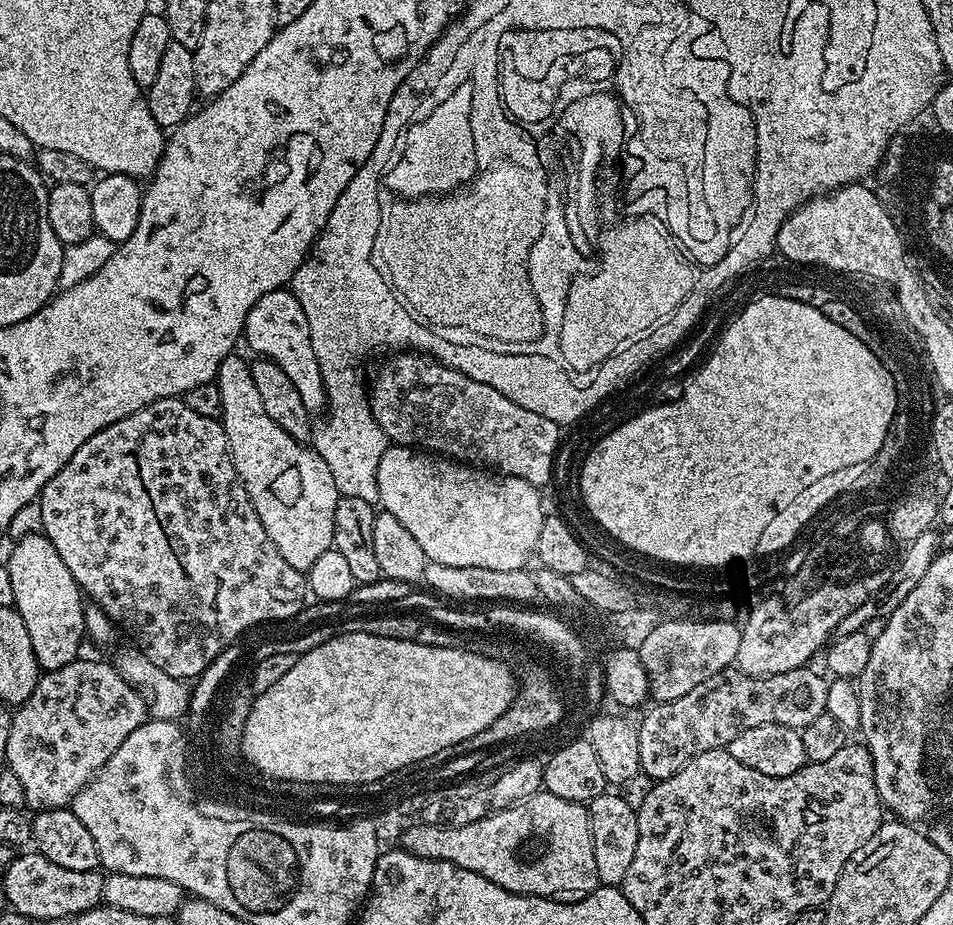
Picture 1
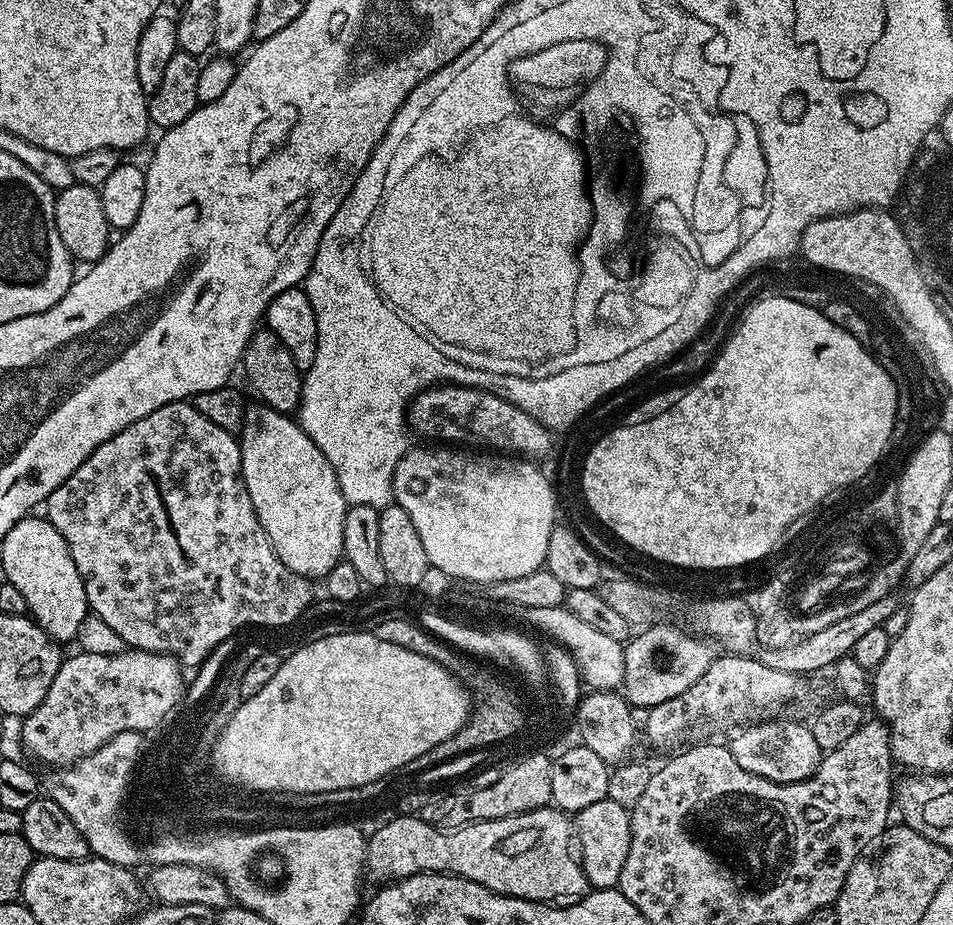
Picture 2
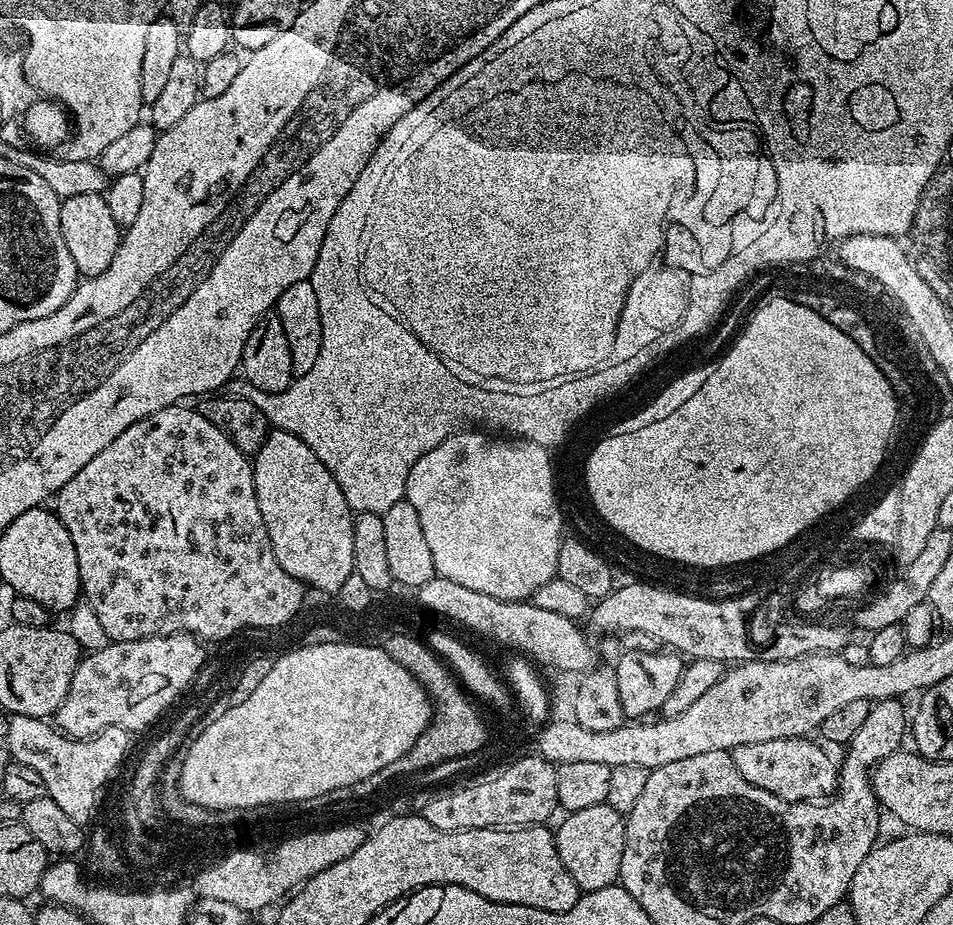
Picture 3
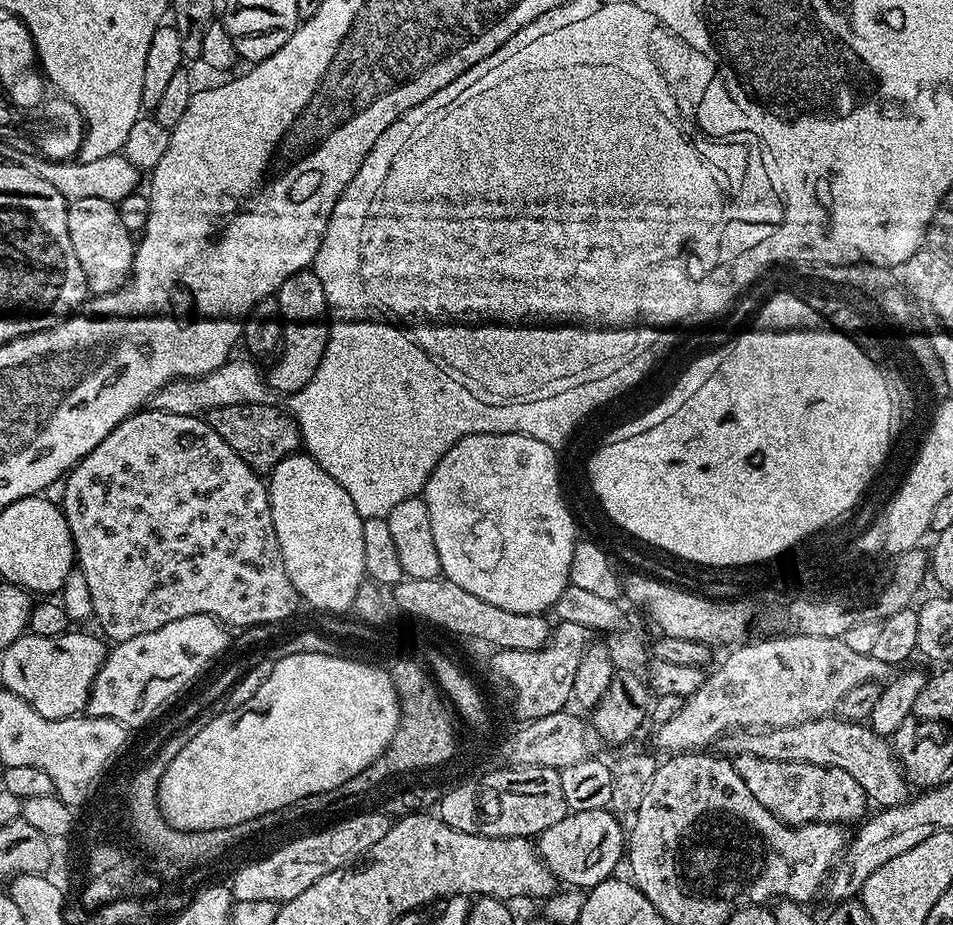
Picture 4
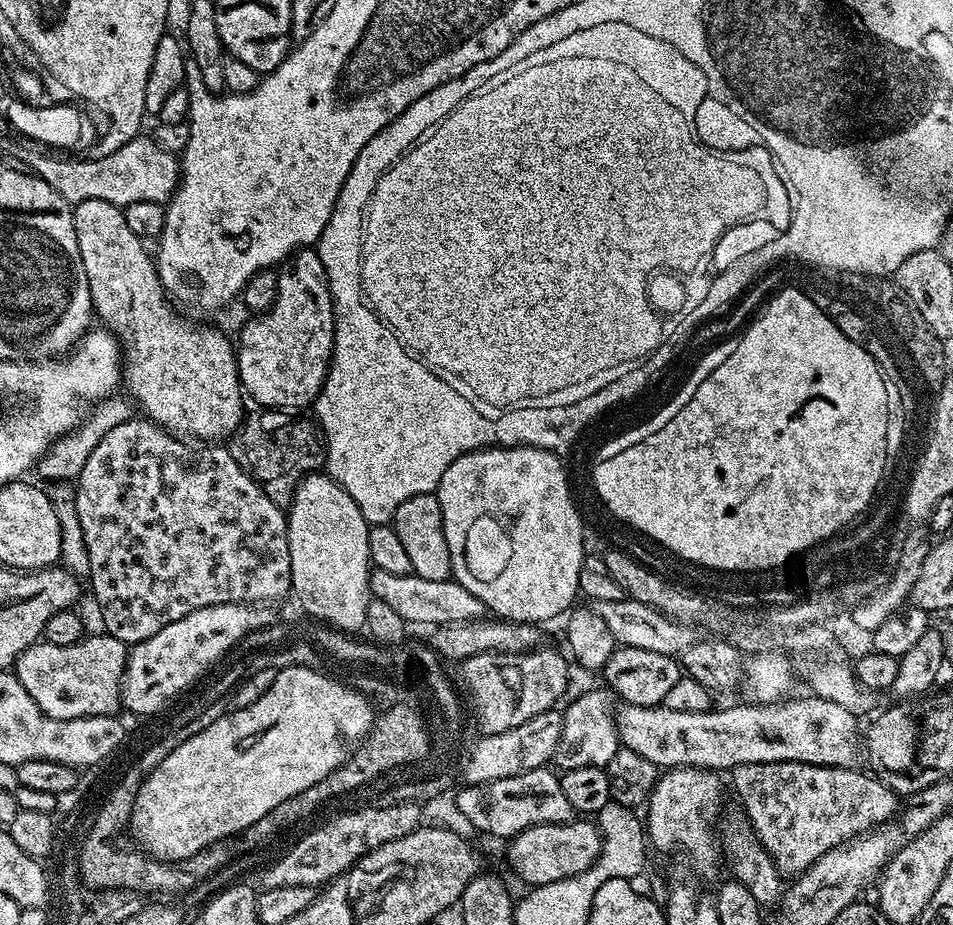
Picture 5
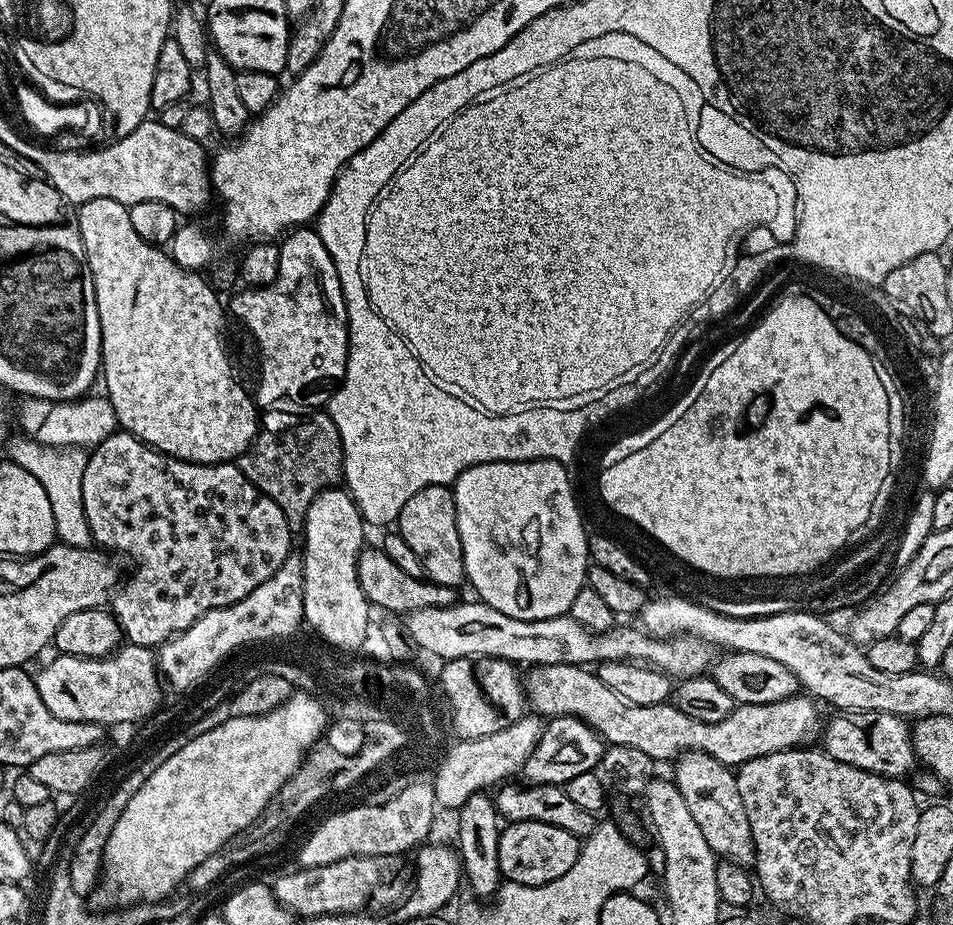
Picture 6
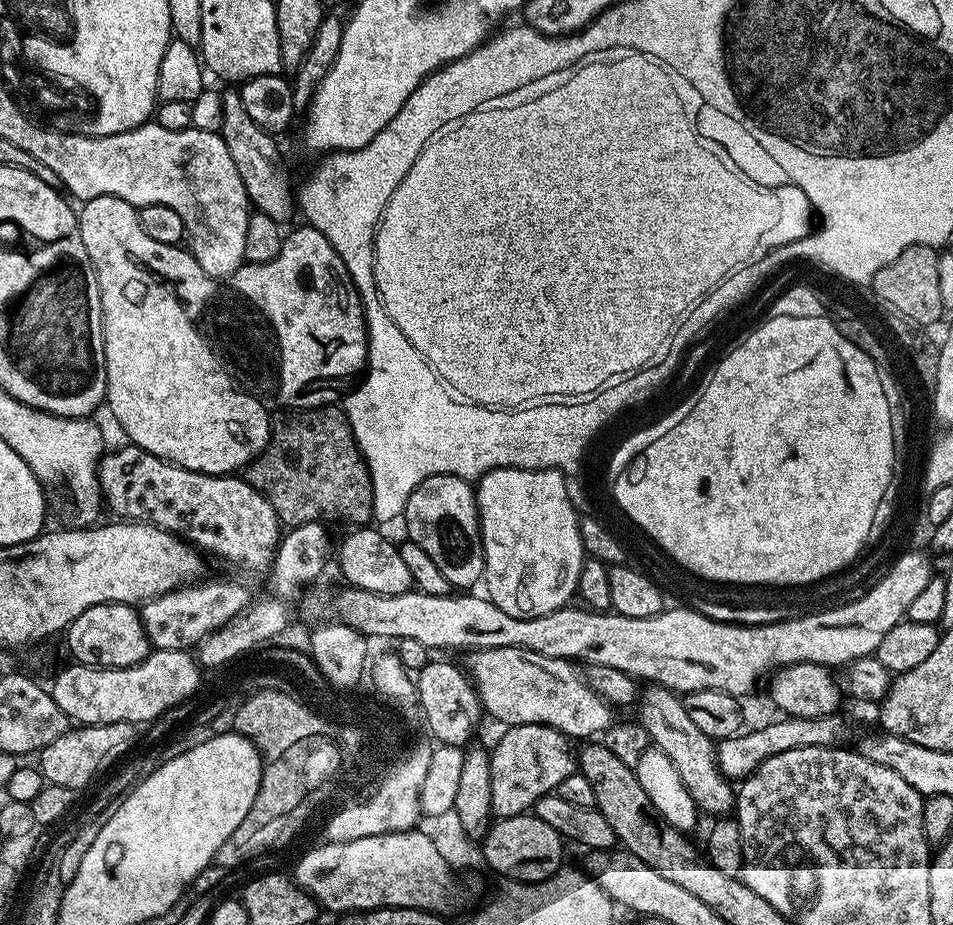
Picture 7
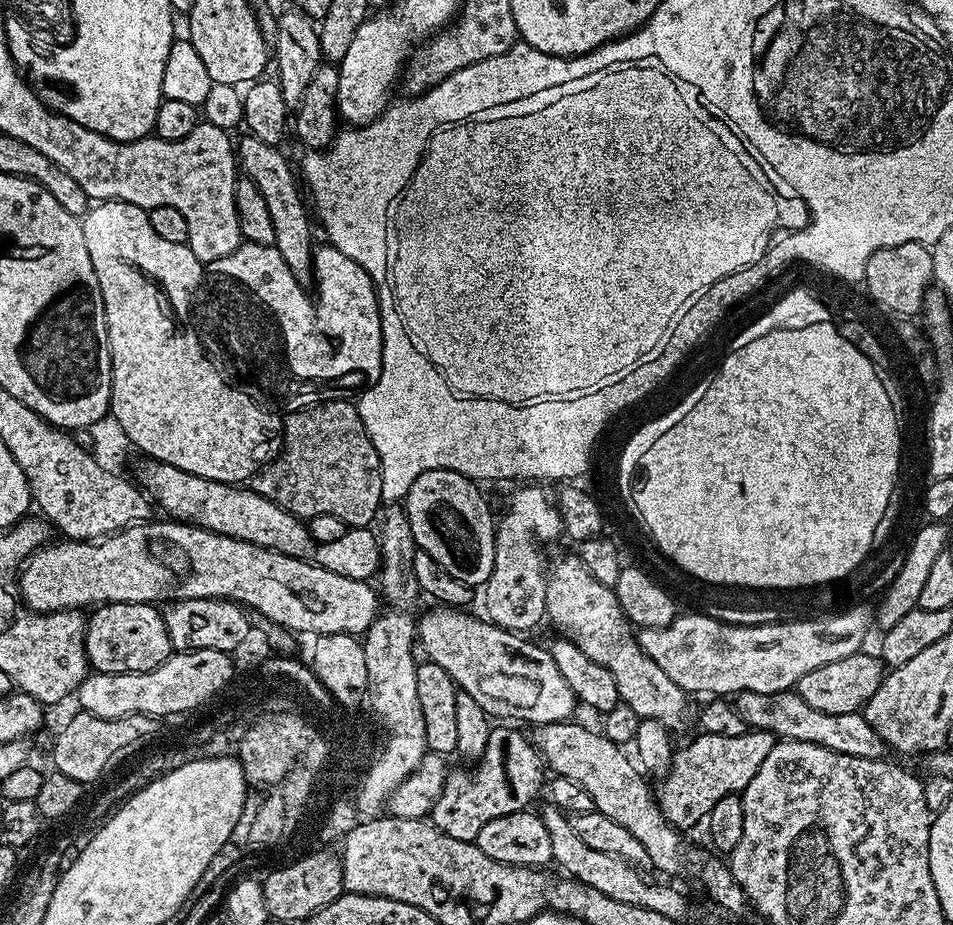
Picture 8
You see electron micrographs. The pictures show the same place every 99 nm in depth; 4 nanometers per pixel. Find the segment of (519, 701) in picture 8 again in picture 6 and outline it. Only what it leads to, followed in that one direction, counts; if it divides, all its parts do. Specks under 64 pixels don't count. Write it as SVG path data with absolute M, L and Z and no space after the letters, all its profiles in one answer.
M537 664L527 669L523 677L524 695L531 711L541 718L553 716L573 716L588 725L599 734L600 739L608 744L621 744L622 746L634 746L634 750L642 750L642 754L650 754L653 762L660 760L675 761L683 752L705 752L718 762L729 766L739 766L750 762L754 758L762 758L766 754L785 752L788 748L808 746L812 740L821 735L822 716L817 701L804 694L797 694L786 698L782 702L770 702L769 704L741 704L722 722L698 722L694 718L686 718L682 710L678 710L670 702L658 706L638 706L627 704L606 682L602 682L596 676L595 671L578 664Z

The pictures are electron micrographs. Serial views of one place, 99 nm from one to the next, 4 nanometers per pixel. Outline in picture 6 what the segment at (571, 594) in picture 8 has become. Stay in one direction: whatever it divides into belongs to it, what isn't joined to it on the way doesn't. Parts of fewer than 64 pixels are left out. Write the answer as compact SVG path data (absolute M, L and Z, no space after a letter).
M683 752L675 761L674 767L674 783L681 792L692 819L698 822L710 850L721 861L751 869L756 863L754 834L750 834L750 818L746 818L742 794L738 794L735 771L705 752Z

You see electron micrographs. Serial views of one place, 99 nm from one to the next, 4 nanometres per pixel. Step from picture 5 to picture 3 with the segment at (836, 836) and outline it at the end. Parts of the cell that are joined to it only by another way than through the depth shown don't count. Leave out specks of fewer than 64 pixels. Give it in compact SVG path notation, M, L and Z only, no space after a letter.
M795 736L770 742L746 742L731 749L731 753L738 774L742 774L746 782L796 804L799 800L816 802L835 793L838 764L835 759L832 761L828 757L829 749L824 748L819 748L812 738Z

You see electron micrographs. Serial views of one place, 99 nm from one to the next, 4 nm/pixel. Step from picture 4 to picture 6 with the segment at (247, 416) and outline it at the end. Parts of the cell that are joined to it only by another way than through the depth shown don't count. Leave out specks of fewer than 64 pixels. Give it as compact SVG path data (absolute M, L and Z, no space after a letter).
M273 406L263 413L258 420L258 431L251 448L246 449L238 457L238 467L242 475L251 482L258 491L266 494L278 510L288 519L288 525L294 530L304 527L306 510L310 510L310 502L318 494L328 488L335 488L344 478L344 451L342 438L338 434L338 426L330 418L324 408L298 408L291 406Z

